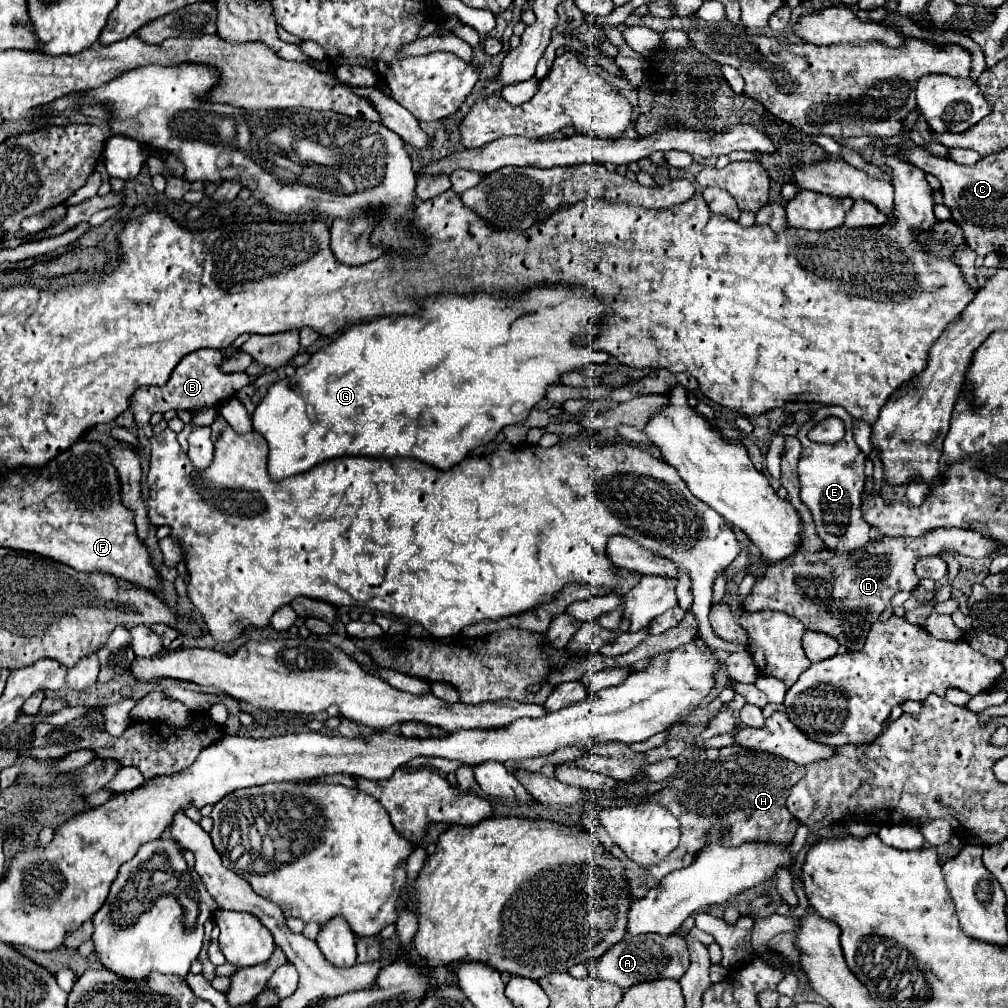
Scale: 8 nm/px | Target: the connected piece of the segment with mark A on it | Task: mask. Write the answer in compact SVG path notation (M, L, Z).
M672 933L668 937L660 935L636 935L636 937L624 937L612 949L608 949L600 959L590 963L590 977L614 983L620 989L628 989L632 985L644 983L644 981L656 981L656 979L680 979L686 969L690 967L690 953L684 937Z

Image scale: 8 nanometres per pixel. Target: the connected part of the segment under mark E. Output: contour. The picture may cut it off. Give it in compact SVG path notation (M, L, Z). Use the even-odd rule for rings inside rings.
M816 407L810 411L810 419L798 429L796 435L802 443L802 455L798 461L798 475L800 475L800 501L810 509L816 531L826 543L828 551L836 553L852 553L860 547L864 547L870 541L870 525L862 519L862 489L864 489L864 461L866 455L856 447L852 439L852 417L842 407ZM826 417L838 417L844 421L846 435L836 445L826 443L814 443L810 441L808 429L810 423L824 421Z

